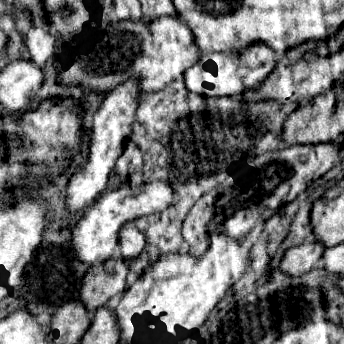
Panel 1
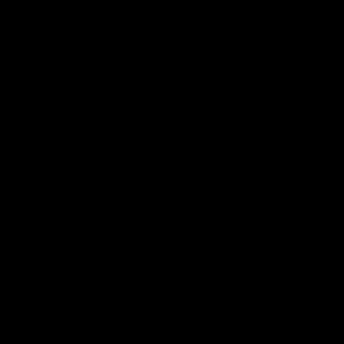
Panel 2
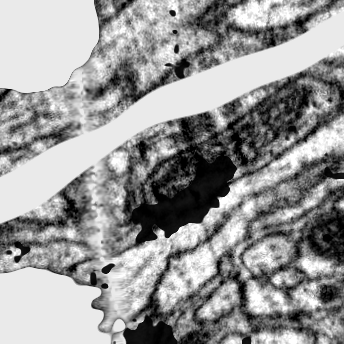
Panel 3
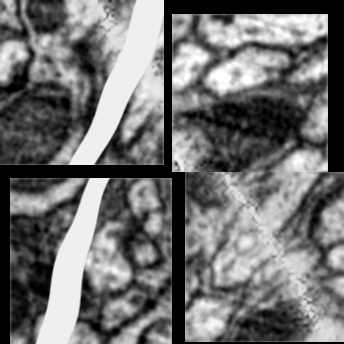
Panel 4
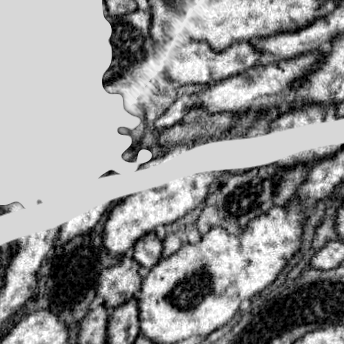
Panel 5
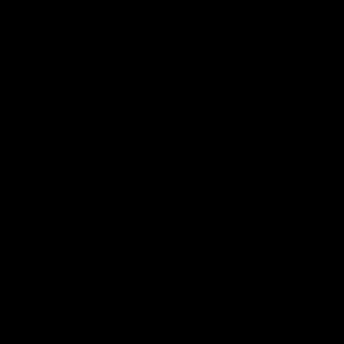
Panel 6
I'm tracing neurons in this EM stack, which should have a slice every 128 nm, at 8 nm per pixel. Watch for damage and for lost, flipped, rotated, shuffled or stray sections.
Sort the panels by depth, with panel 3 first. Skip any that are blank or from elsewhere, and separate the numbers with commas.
3, 4, 1, 5

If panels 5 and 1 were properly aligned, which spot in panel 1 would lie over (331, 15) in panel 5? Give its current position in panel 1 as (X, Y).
(331, 36)

